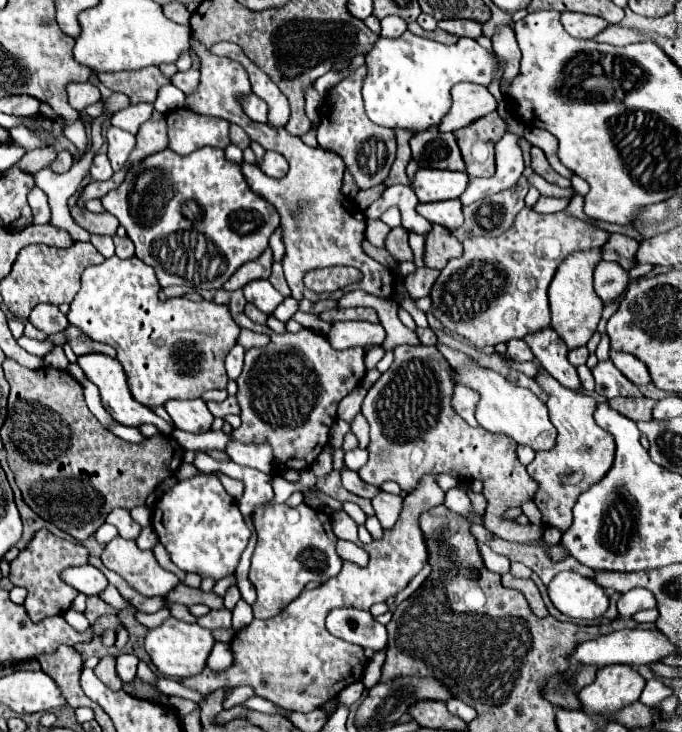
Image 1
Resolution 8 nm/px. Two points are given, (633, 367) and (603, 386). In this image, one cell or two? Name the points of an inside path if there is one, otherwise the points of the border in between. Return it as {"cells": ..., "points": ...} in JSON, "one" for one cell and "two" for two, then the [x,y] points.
{"cells":"two","points":[[610,359],[633,384],[639,387]]}

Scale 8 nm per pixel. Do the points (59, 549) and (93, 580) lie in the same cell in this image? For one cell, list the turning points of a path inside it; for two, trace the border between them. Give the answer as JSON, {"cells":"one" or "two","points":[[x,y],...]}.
{"cells":"two","points":[[80,593],[72,586],[69,586],[60,575],[62,571],[69,569],[71,566],[88,564]]}

